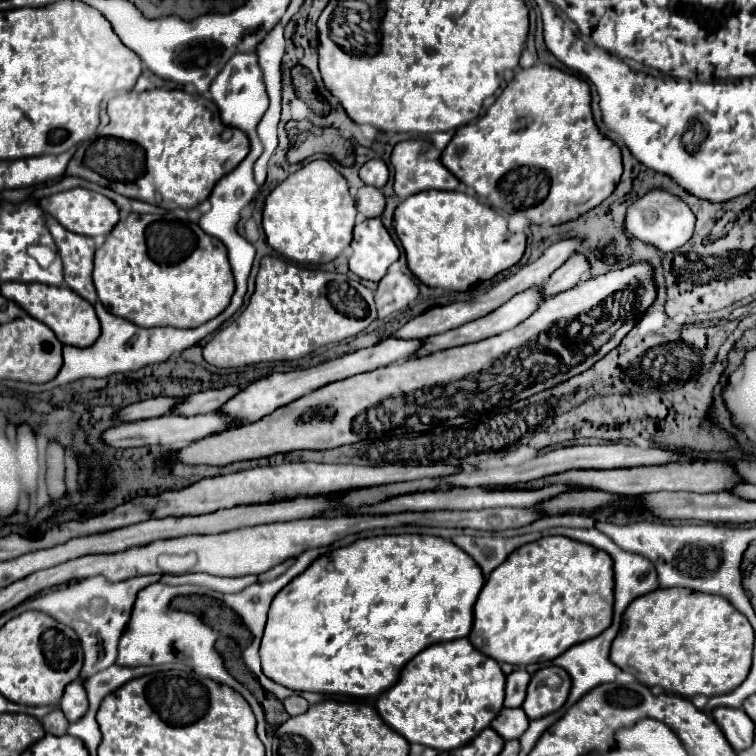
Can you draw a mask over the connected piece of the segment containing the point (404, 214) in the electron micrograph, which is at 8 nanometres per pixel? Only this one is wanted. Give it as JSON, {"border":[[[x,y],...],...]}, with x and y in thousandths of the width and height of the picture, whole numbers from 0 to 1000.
{"border":[[[561,251],[537,262],[521,283],[521,304],[534,325],[542,360],[569,381],[587,381],[601,386],[616,386],[622,378],[648,370],[664,357],[677,354],[688,347],[696,331],[696,312],[680,310],[672,304],[667,286],[656,283],[651,275],[635,265],[616,259],[611,254],[585,254],[585,251]]]}

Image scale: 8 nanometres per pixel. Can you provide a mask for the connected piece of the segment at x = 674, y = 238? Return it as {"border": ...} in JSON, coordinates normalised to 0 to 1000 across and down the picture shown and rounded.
{"border":[[[862,249],[849,262],[844,262],[836,272],[831,272],[828,286],[825,286],[825,299],[844,317],[865,323],[876,333],[892,333],[894,328],[905,325],[915,315],[921,286],[899,259],[892,259],[889,254],[881,254],[878,249]]]}

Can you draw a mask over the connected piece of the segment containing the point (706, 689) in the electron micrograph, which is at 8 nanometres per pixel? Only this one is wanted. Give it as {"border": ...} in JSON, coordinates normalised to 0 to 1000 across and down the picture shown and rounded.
{"border":[[[870,778],[860,786],[844,788],[823,815],[823,831],[812,844],[807,873],[825,889],[833,889],[854,907],[876,907],[884,915],[915,923],[915,921],[950,921],[968,915],[987,899],[995,878],[997,831],[989,817],[981,815],[960,791],[926,786],[905,778]]]}

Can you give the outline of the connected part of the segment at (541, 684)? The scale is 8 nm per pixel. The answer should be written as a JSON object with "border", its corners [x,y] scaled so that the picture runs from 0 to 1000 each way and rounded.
{"border":[[[720,881],[704,894],[690,937],[701,950],[717,950],[735,942],[749,929],[754,910],[757,899],[749,886],[738,881]]]}

